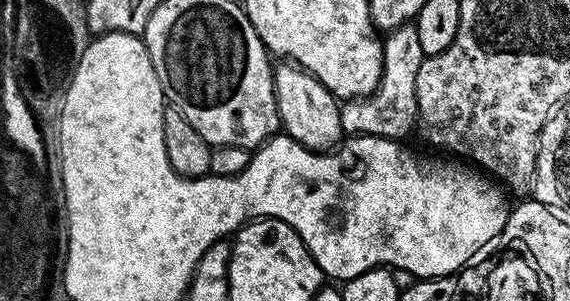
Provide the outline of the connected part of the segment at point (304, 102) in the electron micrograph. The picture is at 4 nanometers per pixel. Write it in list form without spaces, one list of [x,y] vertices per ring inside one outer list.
[[[295,64],[275,67],[276,103],[283,133],[308,150],[328,152],[340,145],[344,129],[340,119],[341,103],[314,75]]]

